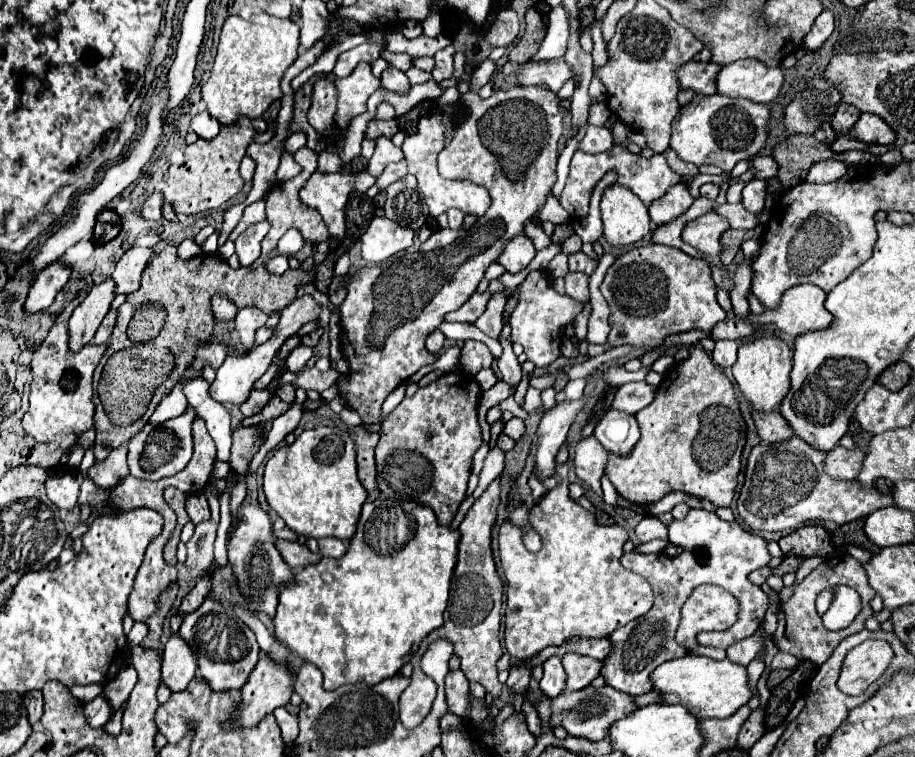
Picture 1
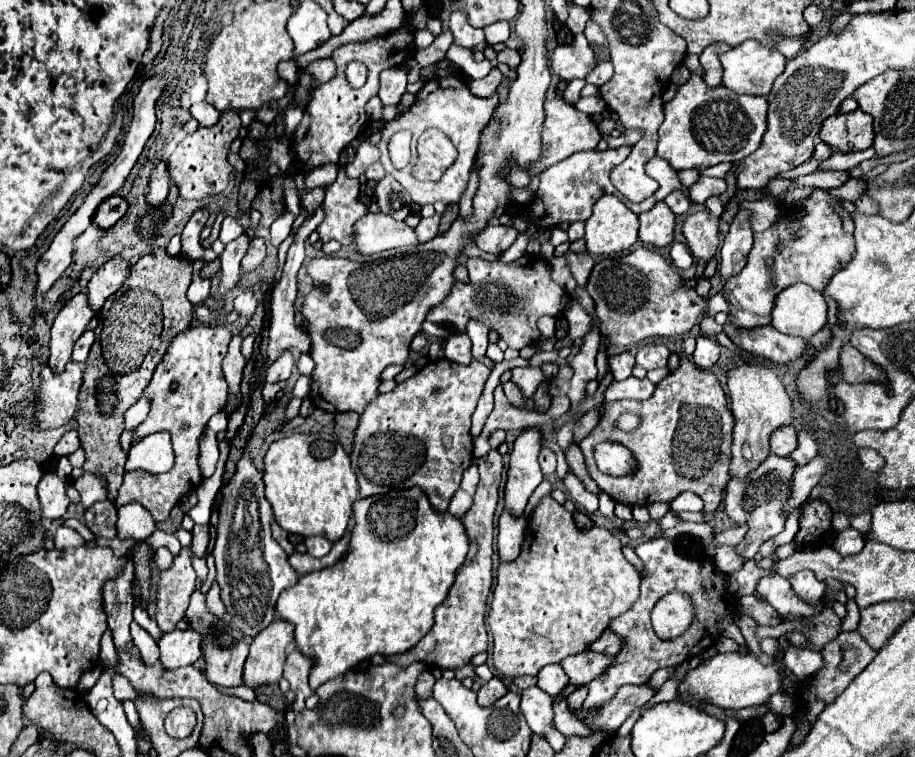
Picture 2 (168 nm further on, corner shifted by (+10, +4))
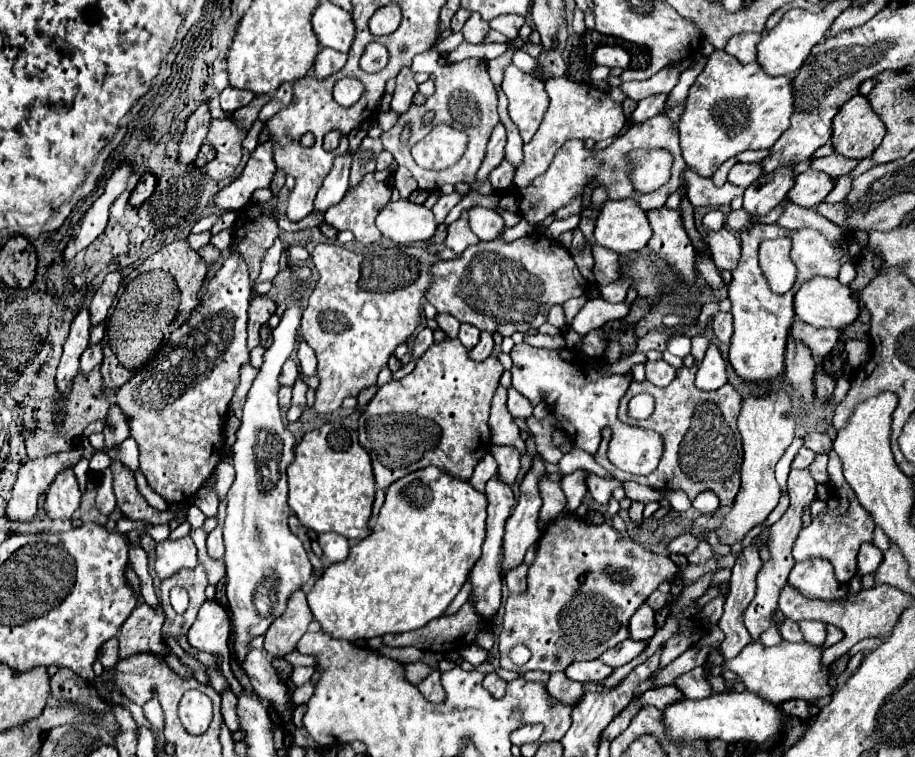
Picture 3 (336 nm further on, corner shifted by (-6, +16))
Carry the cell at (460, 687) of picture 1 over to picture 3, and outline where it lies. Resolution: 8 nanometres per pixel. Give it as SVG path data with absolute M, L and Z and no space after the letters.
M410 662L410 664L404 664L404 672L406 672L404 678L406 678L410 684L418 684L420 680L424 680L424 676L426 676L428 672L432 672L432 668L426 666L426 664L422 664L422 662Z

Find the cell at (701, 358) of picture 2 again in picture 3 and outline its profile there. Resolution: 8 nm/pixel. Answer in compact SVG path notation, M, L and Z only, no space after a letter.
M712 344L708 348L704 360L698 364L696 388L710 392L710 390L718 390L724 384L726 384L726 362L724 362L720 350L716 348L716 344Z

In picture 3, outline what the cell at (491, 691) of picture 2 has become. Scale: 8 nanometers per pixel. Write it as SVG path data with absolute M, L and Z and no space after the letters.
M494 672L492 674L486 674L484 680L482 680L482 686L494 696L494 698L502 698L504 696L504 688L506 688L506 682L502 678L498 678Z

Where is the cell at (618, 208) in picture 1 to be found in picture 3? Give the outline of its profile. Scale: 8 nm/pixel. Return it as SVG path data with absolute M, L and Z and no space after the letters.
M608 200L596 218L594 242L616 252L640 252L652 238L646 212L634 200Z

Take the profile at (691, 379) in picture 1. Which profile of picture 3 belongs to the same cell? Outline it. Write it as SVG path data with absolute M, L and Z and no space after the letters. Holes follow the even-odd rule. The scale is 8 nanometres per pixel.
M696 366L692 368L678 368L676 378L666 386L666 388L654 388L648 382L632 382L624 398L620 400L618 408L618 418L626 424L642 426L656 430L664 438L664 456L658 464L658 468L648 474L648 476L632 476L626 474L608 460L608 442L610 442L610 428L602 430L602 442L596 452L596 462L610 470L618 480L634 480L638 484L646 484L652 488L670 488L670 490L684 490L690 500L694 500L700 492L712 490L720 498L720 506L732 506L732 500L736 498L736 492L740 488L740 460L742 460L742 448L740 448L740 432L736 428L736 418L740 412L742 398L740 394L730 386L724 384L716 392L700 392L694 386L694 376L696 376ZM640 392L646 392L656 398L656 408L654 414L646 420L634 420L628 416L628 400ZM690 430L690 436L686 432ZM682 442L682 450L680 450ZM680 456L684 456L684 470L680 464Z

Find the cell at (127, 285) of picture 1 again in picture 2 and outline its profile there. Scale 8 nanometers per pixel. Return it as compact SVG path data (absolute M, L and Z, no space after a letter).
M114 256L106 264L102 264L88 284L88 298L90 298L88 302L92 304L92 310L98 312L104 300L110 294L118 292L120 286L128 280L128 276L130 276L130 262L122 256Z

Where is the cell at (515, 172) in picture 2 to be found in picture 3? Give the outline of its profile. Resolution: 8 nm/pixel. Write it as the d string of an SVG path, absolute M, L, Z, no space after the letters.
M506 160L500 162L500 166L496 166L494 172L490 172L490 184L500 192L510 188L512 180L514 180L514 168Z

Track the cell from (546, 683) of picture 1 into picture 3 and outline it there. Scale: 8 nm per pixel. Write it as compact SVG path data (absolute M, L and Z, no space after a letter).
M590 660L590 662L570 664L564 672L568 678L572 678L576 682L602 682L604 678L608 678L612 674L612 668L600 660Z

